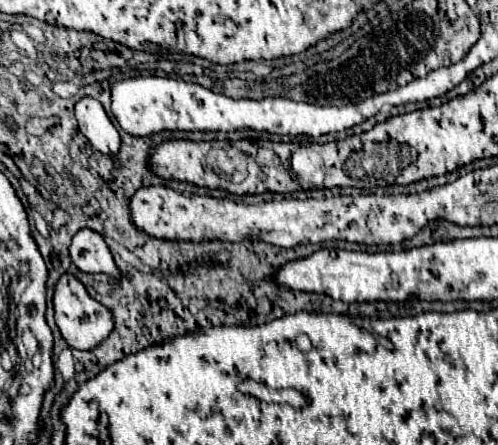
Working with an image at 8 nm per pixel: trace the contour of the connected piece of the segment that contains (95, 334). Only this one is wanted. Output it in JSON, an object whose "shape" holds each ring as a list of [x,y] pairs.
{"shape":[[[60,279],[56,285],[56,293],[54,293],[54,317],[56,317],[56,325],[62,331],[62,337],[66,339],[66,343],[70,347],[88,351],[94,349],[100,341],[104,341],[114,329],[114,317],[110,313],[110,309],[104,307],[102,303],[92,299],[86,291],[86,287],[72,279]]]}

